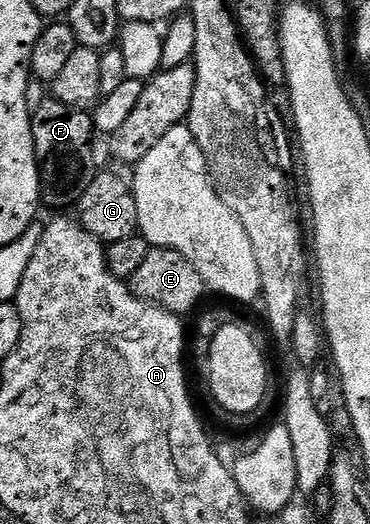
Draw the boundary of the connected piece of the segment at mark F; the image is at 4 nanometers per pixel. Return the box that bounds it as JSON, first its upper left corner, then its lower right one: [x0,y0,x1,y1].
[31,96,99,206]

